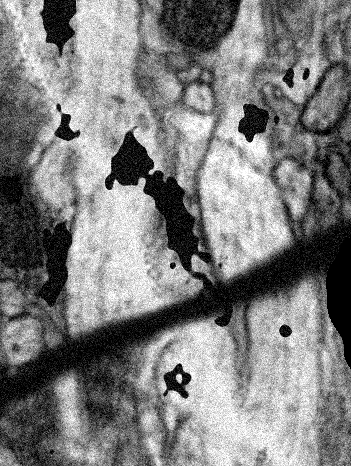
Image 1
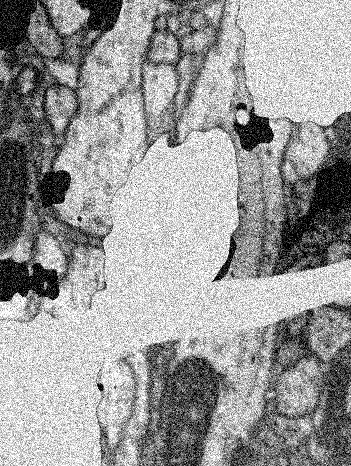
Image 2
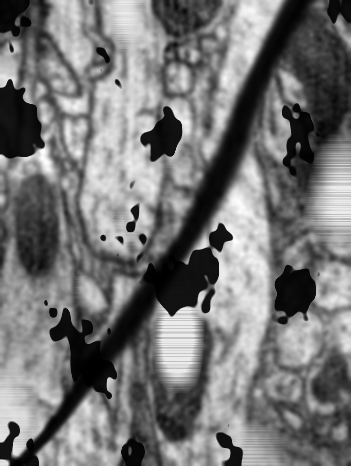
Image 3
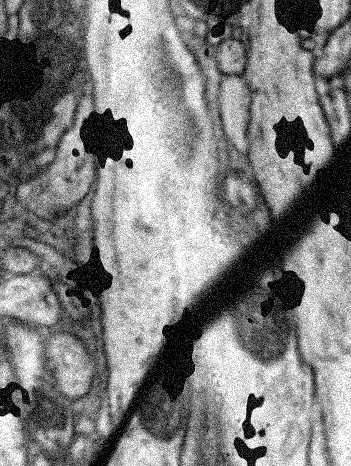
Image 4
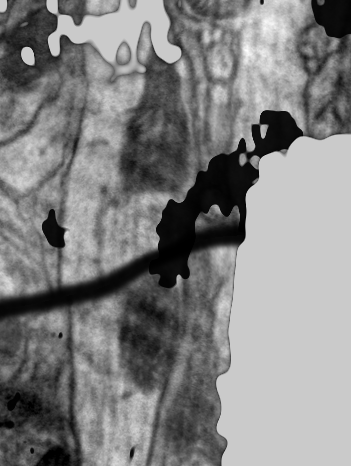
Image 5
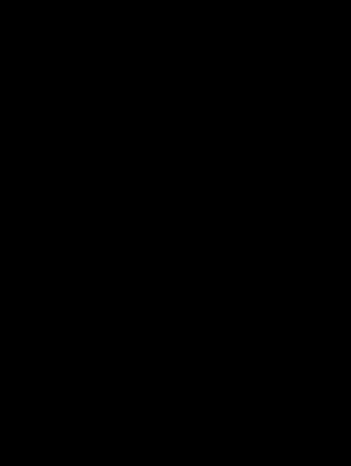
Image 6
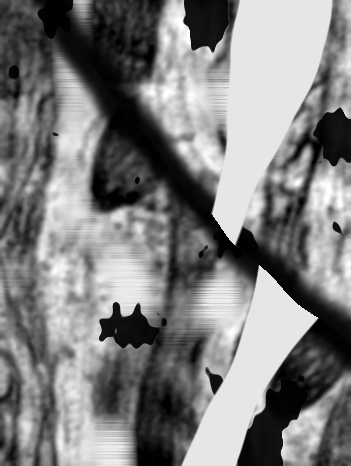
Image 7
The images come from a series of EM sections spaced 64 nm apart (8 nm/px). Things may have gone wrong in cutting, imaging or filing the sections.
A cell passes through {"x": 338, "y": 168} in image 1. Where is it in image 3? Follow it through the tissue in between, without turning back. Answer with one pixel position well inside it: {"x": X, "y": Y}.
{"x": 45, "y": 110}

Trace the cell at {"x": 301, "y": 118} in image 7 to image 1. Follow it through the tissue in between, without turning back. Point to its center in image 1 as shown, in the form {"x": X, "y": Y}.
{"x": 332, "y": 99}

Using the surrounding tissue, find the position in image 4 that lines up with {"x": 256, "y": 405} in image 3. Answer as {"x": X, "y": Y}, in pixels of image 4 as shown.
{"x": 106, "y": 428}

